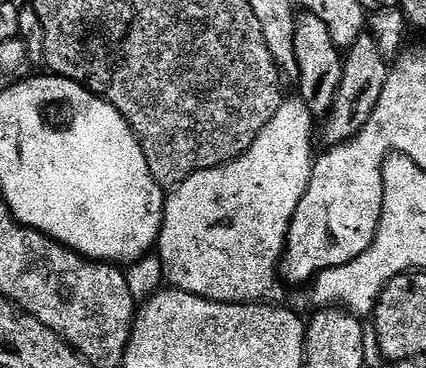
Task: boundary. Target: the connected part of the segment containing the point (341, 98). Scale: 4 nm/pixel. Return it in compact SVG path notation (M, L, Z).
M371 33L361 35L360 40L347 50L342 85L338 89L331 111L323 120L325 144L345 143L364 128L378 105L378 97L382 97L389 70L389 60L382 53L375 35Z

